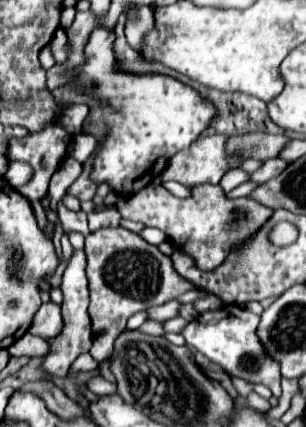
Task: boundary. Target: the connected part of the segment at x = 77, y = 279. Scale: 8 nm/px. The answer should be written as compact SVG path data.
M74 250L68 262L68 268L62 278L62 292L64 292L64 330L58 338L50 340L50 352L44 360L44 366L72 366L72 362L90 350L92 346L92 332L90 332L90 316L88 316L88 280L86 280L86 254L84 250Z

